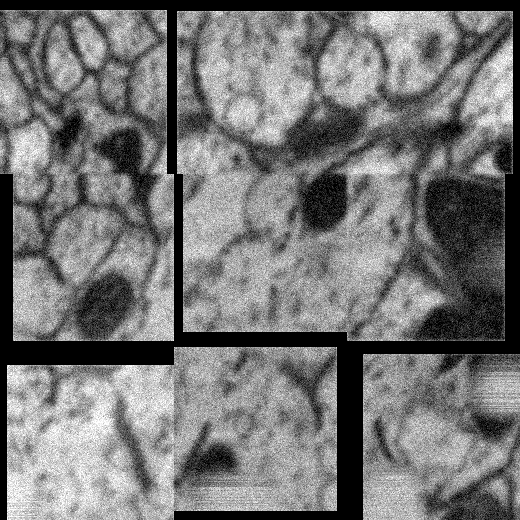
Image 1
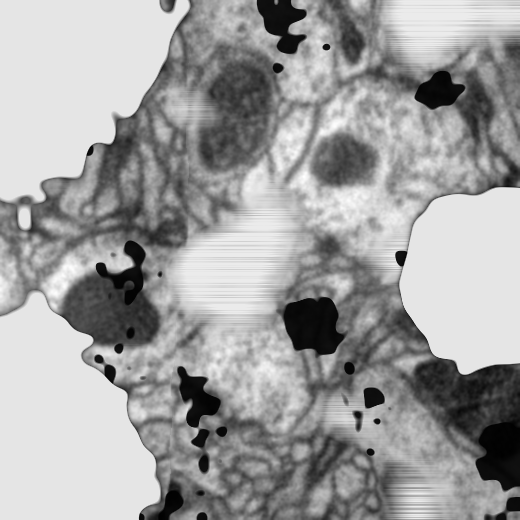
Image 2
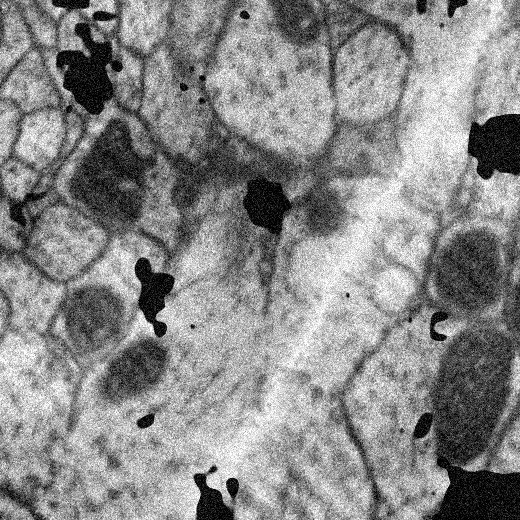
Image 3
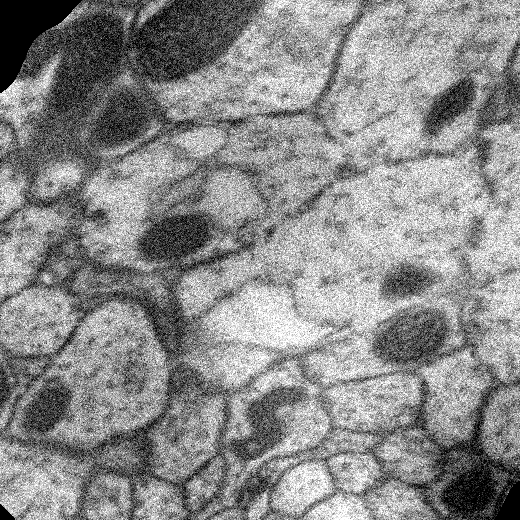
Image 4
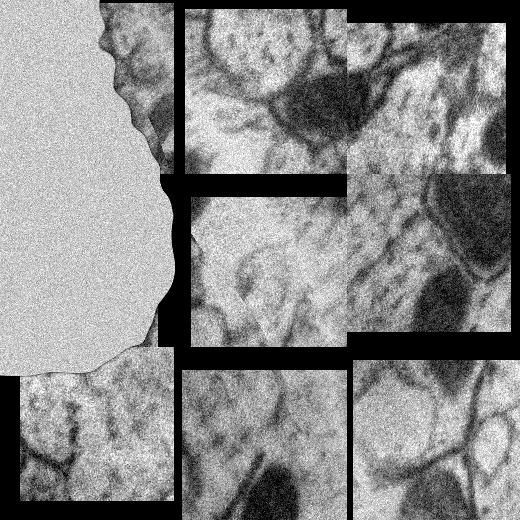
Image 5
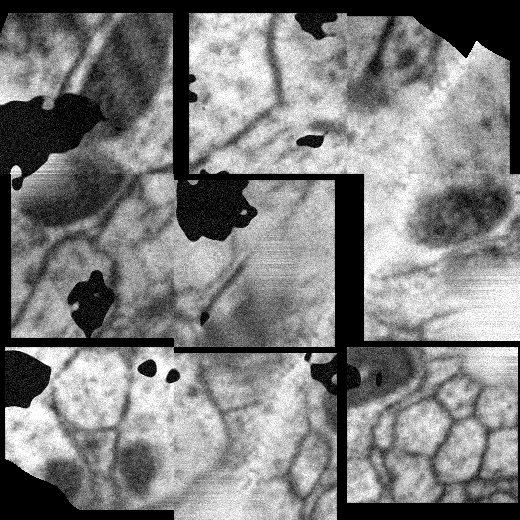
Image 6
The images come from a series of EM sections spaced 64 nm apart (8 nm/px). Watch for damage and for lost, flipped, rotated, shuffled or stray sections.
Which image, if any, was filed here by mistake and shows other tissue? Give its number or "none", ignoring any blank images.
2

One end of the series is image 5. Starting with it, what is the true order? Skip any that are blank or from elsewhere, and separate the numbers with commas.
5, 1, 4, 3, 6

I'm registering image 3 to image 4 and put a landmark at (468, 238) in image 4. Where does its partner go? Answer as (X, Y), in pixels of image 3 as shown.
(120, 439)

